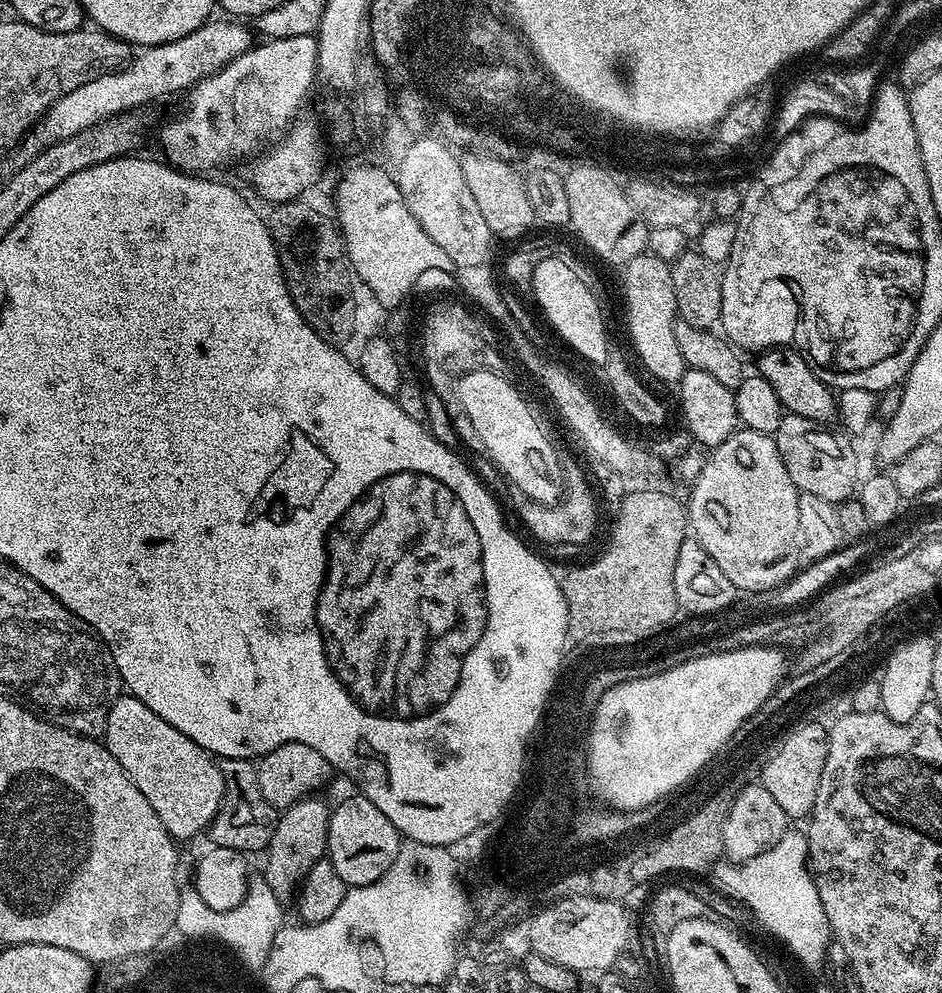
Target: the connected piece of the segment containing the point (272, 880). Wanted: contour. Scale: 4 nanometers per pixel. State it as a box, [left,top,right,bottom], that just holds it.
[263,794,330,906]

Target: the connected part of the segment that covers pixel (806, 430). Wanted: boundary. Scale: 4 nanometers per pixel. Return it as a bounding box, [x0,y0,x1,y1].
[774,414,860,506]

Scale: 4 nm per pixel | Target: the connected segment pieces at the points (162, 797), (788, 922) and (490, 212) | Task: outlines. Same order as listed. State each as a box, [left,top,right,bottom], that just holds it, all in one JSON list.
[[102,694,224,842],[717,830,833,973],[460,150,536,240]]

